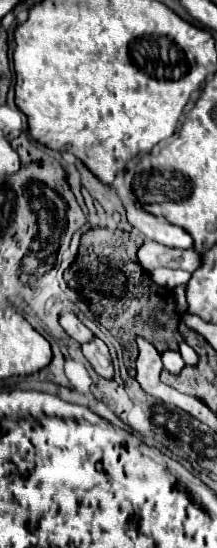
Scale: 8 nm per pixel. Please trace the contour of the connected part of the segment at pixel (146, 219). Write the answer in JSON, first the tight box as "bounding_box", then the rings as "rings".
{"bounding_box":[125,206,193,248],"rings":[[[125,206],[125,212],[131,226],[137,228],[145,238],[171,248],[193,248],[193,238],[181,226],[175,226],[165,218],[151,216],[135,206]]]}

